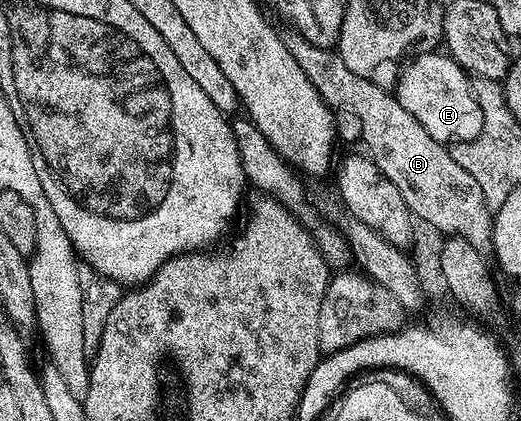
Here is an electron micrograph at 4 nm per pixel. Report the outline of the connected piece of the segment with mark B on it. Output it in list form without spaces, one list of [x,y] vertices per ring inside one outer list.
[[[295,42],[289,44],[295,62],[303,66],[303,74],[311,78],[311,86],[319,90],[321,97],[330,108],[351,110],[359,114],[363,121],[364,151],[369,159],[395,182],[403,202],[407,202],[409,211],[424,217],[437,226],[444,234],[456,234],[466,237],[476,248],[490,247],[493,238],[494,213],[490,211],[483,198],[483,190],[467,170],[451,158],[449,148],[435,142],[407,110],[397,101],[396,95],[388,88],[375,86],[367,78],[359,78],[355,70],[347,70],[347,62],[333,48],[320,48],[317,44]]]

